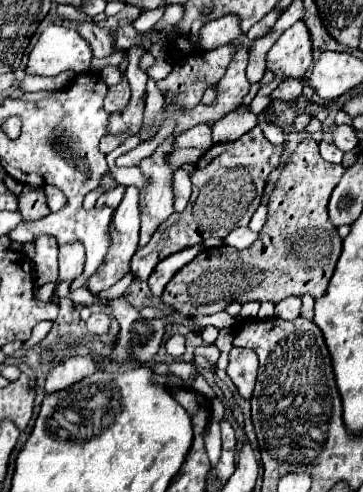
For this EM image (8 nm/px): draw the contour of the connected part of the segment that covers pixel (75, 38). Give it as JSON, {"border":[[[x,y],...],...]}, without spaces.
{"border":[[[53,24],[39,36],[35,48],[31,50],[27,74],[57,76],[65,70],[81,74],[89,70],[91,58],[91,46],[77,30]]]}

